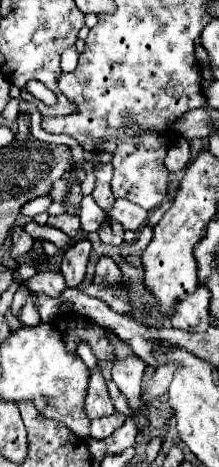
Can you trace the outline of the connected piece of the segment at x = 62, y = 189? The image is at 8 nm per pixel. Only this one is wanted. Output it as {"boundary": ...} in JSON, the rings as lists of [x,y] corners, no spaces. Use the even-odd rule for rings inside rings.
{"boundary":[[[58,179],[50,191],[54,201],[62,201],[68,195],[68,179]]]}

